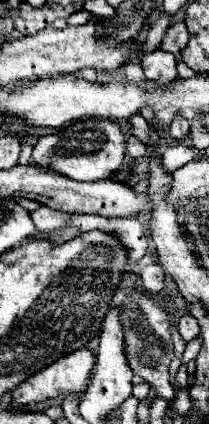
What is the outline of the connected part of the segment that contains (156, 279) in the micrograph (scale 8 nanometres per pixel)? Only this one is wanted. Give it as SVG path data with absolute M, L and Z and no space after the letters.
M149 264L141 270L141 282L143 282L143 290L149 294L149 296L159 296L161 290L163 290L163 278L165 278L165 272L161 268L161 264Z

